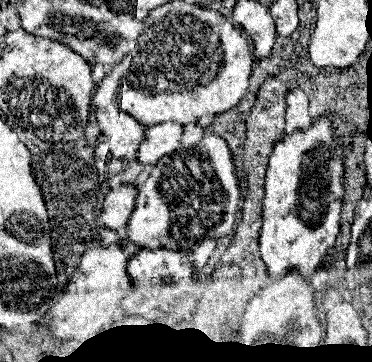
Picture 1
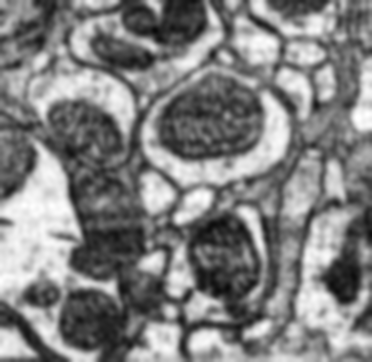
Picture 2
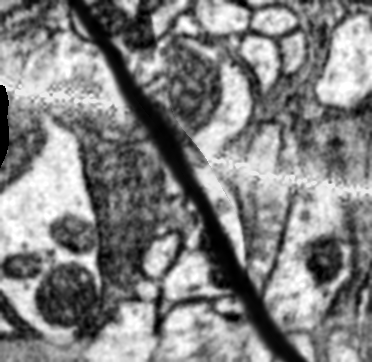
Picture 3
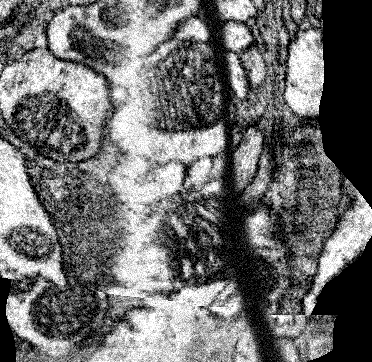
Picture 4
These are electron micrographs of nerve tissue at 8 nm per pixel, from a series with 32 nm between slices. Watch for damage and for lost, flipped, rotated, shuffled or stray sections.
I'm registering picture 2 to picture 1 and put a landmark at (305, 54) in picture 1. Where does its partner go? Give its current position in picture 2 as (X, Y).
(345, 122)

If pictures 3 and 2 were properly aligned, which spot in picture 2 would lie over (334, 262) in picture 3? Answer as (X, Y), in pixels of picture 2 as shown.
(349, 288)

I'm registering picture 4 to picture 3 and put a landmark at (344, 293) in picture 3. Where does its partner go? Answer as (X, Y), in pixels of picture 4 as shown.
(289, 300)

